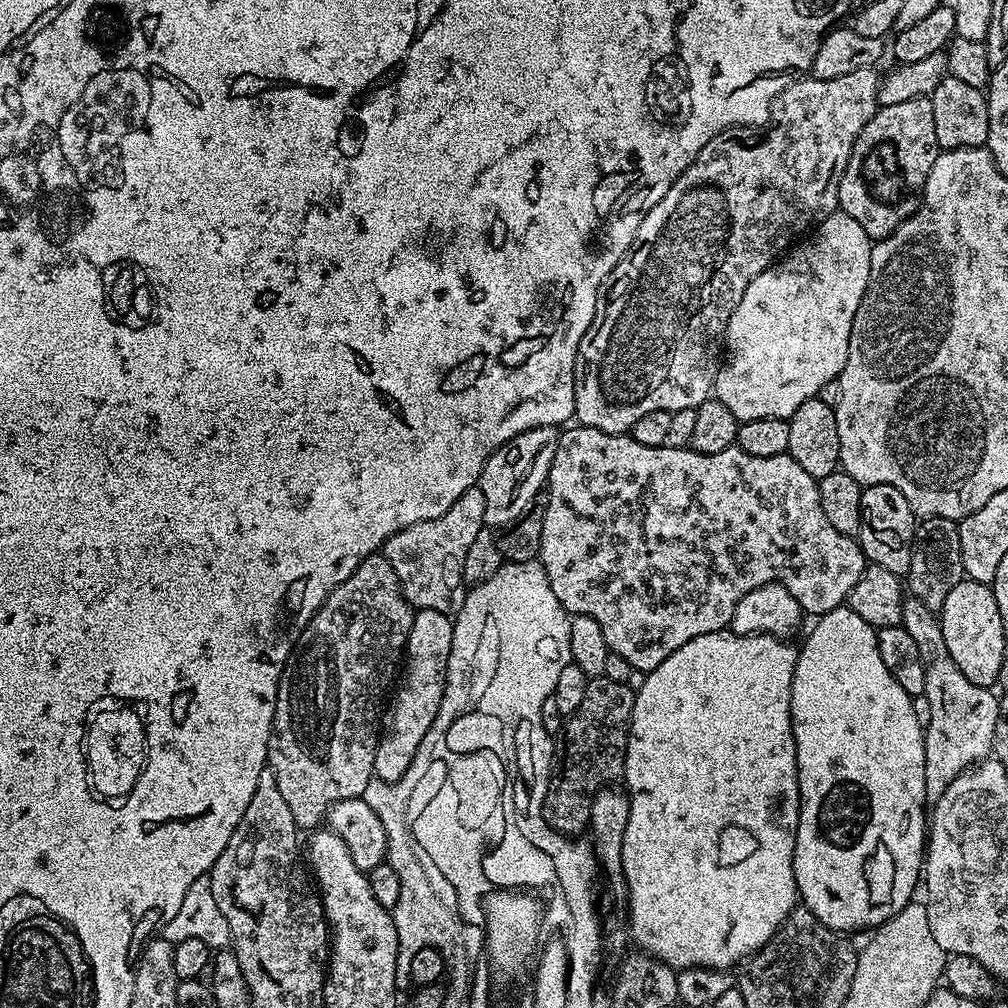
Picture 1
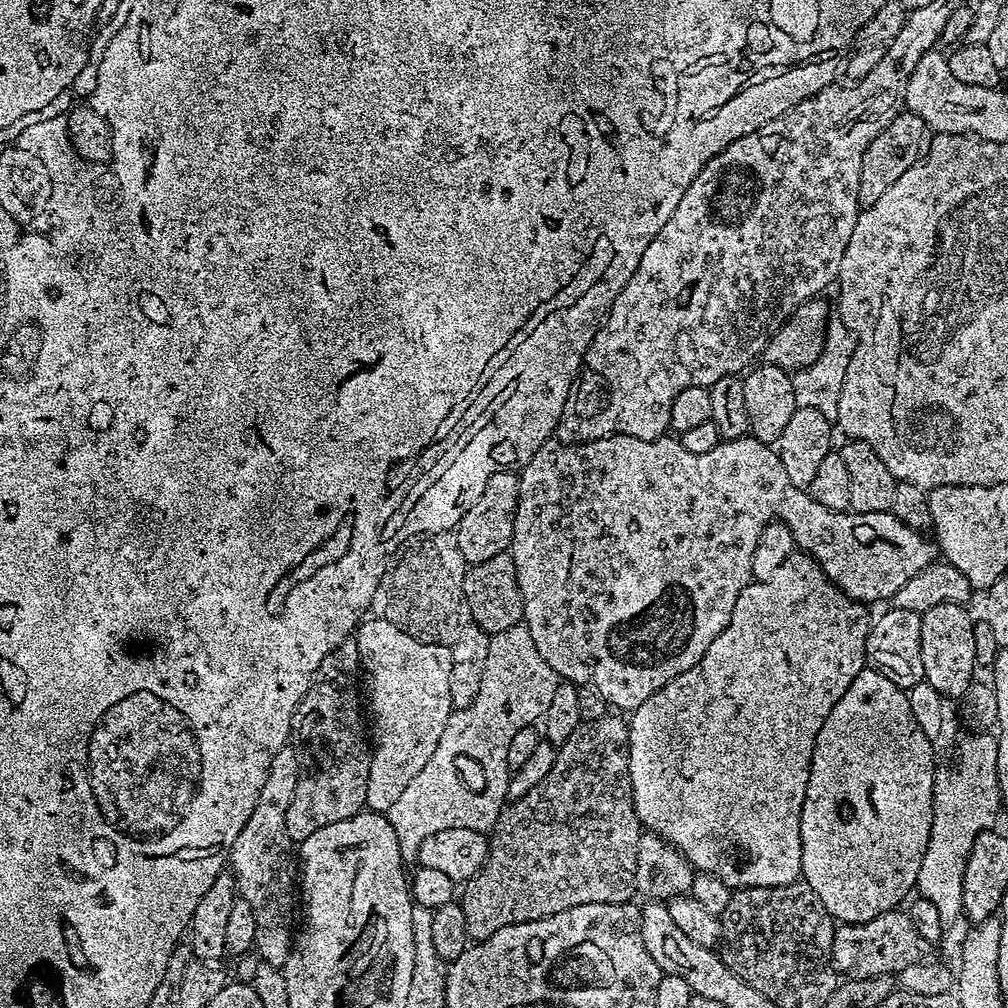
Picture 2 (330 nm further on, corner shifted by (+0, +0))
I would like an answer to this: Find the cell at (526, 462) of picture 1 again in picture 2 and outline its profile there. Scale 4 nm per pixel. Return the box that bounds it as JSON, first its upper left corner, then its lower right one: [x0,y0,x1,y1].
[454,471,520,565]

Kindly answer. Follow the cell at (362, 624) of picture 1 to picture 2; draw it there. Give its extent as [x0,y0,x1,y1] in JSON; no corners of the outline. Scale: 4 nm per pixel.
[286,638,372,842]

